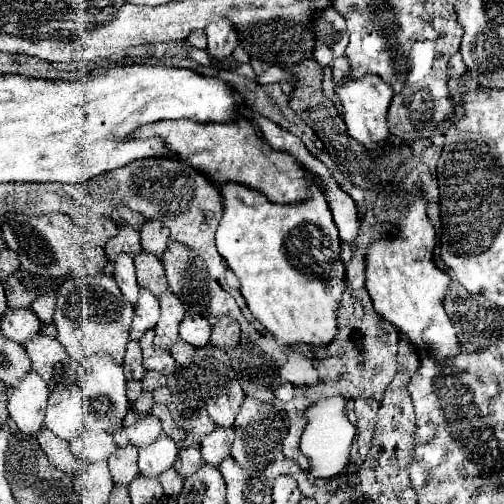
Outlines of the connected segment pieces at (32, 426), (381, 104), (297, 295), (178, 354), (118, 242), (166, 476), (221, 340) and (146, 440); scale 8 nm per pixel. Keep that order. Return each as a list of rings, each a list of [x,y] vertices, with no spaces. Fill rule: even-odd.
[[[30,371],[14,389],[8,391],[8,413],[26,435],[36,435],[44,429],[48,387],[46,383]]]
[[[338,57],[332,63],[332,75],[334,75],[334,83],[336,83],[336,93],[344,105],[344,123],[348,127],[348,133],[360,141],[362,145],[366,145],[372,153],[378,153],[378,149],[382,149],[382,145],[390,143],[390,129],[388,129],[388,107],[392,101],[394,91],[390,89],[390,85],[386,85],[382,79],[378,79],[378,75],[366,75],[360,81],[342,81],[348,73],[348,59],[346,57]]]
[[[222,185],[224,215],[216,231],[218,253],[226,259],[228,267],[240,281],[240,293],[248,303],[250,313],[274,335],[278,345],[294,347],[298,343],[326,347],[338,335],[336,309],[342,293],[346,291],[346,271],[340,259],[338,227],[332,219],[324,193],[312,185],[310,199],[292,205],[278,205],[268,201],[262,193],[244,185]]]
[[[178,341],[172,349],[170,349],[170,353],[172,353],[172,357],[176,359],[176,363],[180,365],[180,367],[190,367],[192,365],[192,359],[194,359],[194,349],[190,349],[190,345],[186,345],[184,341]]]
[[[120,227],[120,233],[108,241],[108,245],[104,247],[108,259],[114,263],[114,257],[118,257],[118,253],[128,253],[128,255],[136,255],[142,251],[140,247],[140,233],[130,229],[130,227]]]
[[[174,469],[164,471],[158,477],[158,481],[160,481],[162,489],[164,489],[164,495],[168,495],[168,497],[176,497],[178,491],[182,491],[182,479],[180,479],[180,475]]]
[[[220,317],[216,327],[212,329],[212,339],[210,343],[214,347],[220,347],[220,349],[230,349],[230,347],[236,347],[240,341],[240,327],[236,321],[232,321],[230,317]]]
[[[148,415],[142,421],[136,421],[130,427],[122,427],[114,435],[114,443],[118,447],[122,445],[134,445],[136,449],[142,449],[142,445],[154,443],[162,435],[162,425],[154,415]]]

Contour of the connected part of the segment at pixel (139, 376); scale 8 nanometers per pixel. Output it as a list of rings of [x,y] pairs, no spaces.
[[[139,342],[138,345],[127,344],[123,366],[124,374],[127,381],[141,381],[143,379],[143,375],[145,373],[143,366],[143,356]]]

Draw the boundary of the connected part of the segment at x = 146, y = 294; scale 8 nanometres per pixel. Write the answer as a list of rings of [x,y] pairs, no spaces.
[[[140,289],[138,305],[134,309],[134,321],[132,321],[130,339],[140,341],[148,329],[154,329],[154,325],[158,323],[158,317],[160,317],[158,299],[148,289]]]

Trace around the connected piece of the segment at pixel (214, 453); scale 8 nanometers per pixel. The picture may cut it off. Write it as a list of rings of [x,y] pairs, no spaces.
[[[216,427],[214,433],[210,433],[208,437],[204,437],[202,441],[202,457],[206,465],[214,465],[214,469],[220,469],[220,463],[230,457],[230,447],[234,441],[236,433],[232,427],[222,429]]]

